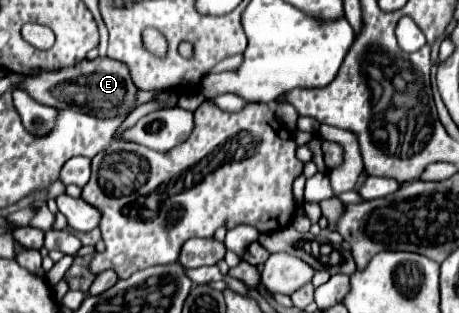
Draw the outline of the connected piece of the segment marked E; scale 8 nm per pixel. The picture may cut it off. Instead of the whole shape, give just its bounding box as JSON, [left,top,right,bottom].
[16,58,138,118]

